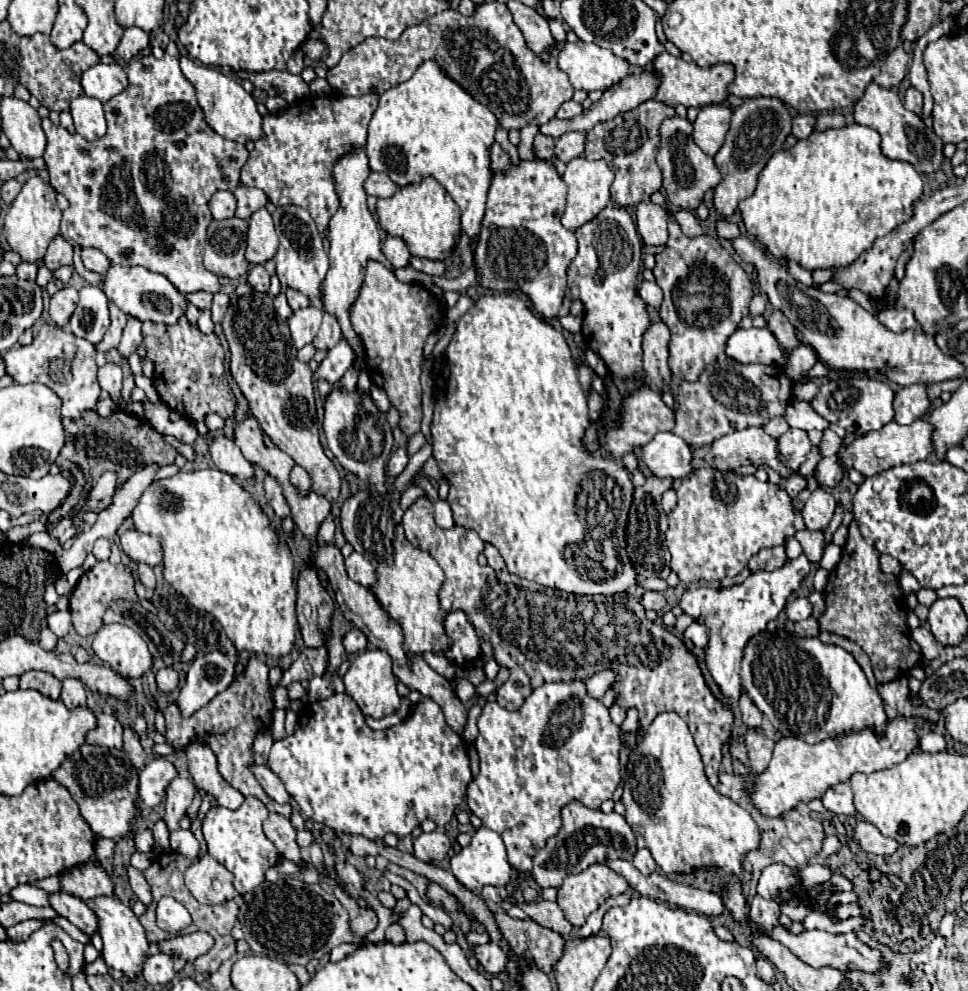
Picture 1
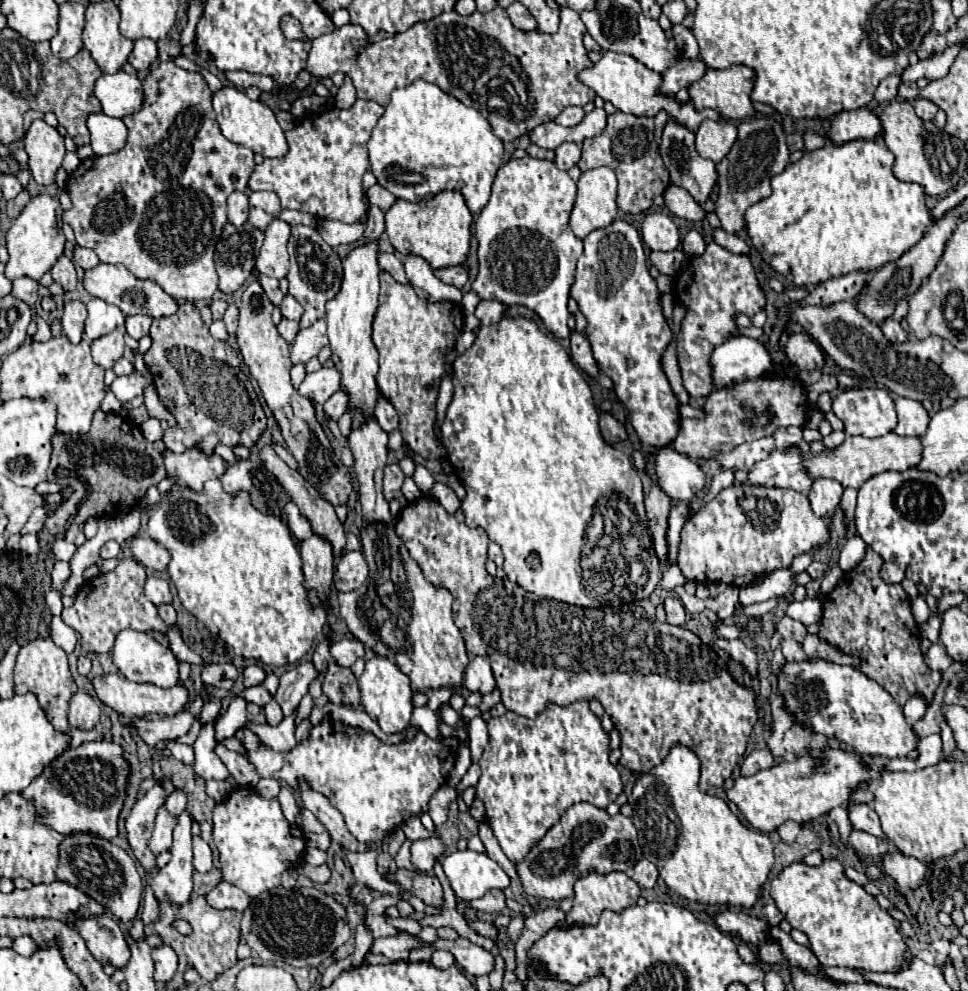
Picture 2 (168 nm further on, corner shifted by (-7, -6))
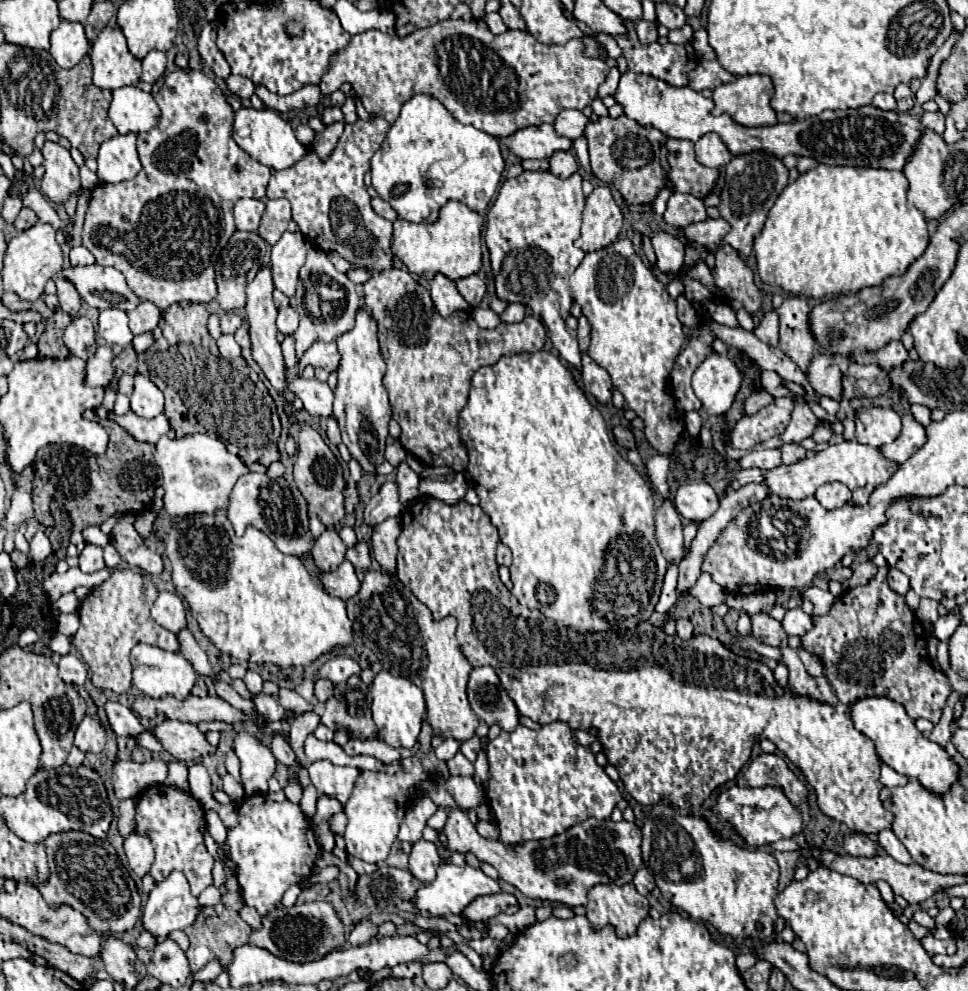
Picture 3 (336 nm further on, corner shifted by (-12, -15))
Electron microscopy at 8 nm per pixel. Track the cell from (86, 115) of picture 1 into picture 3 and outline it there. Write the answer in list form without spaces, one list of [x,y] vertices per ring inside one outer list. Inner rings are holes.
[[[124,134],[106,140],[98,156],[98,180],[102,184],[116,184],[132,180],[142,164],[136,152],[136,134]]]

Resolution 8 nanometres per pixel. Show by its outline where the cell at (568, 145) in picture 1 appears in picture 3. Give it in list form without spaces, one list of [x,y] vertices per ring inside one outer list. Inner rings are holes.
[[[564,150],[554,152],[548,162],[550,162],[550,172],[558,178],[568,178],[570,174],[576,172],[576,160],[570,152],[564,152]]]

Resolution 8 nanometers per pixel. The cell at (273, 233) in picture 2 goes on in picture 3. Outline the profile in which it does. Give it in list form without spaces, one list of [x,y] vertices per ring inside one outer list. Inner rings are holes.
[[[284,232],[278,244],[272,248],[270,266],[274,274],[274,286],[286,296],[294,296],[298,284],[298,272],[306,260],[308,242],[300,232]]]

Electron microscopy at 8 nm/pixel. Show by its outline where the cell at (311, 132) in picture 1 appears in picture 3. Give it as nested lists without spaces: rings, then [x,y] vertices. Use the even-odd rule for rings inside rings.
[[[374,116],[374,120],[366,122],[366,120],[356,120],[354,124],[346,124],[334,152],[330,154],[330,158],[326,162],[322,162],[312,150],[306,154],[304,160],[300,160],[296,166],[288,168],[288,170],[280,170],[274,172],[266,190],[268,198],[286,198],[292,204],[292,220],[298,224],[300,232],[304,234],[304,238],[324,250],[324,252],[338,252],[346,262],[350,262],[354,268],[364,268],[370,270],[372,274],[384,272],[392,268],[392,222],[384,220],[382,216],[378,216],[372,206],[370,206],[370,196],[366,192],[364,186],[364,174],[370,170],[370,160],[374,156],[374,152],[380,148],[380,144],[384,142],[384,136],[388,134],[390,124],[380,118]]]

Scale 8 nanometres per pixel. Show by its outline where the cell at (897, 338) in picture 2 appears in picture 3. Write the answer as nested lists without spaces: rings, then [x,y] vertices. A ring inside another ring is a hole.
[[[890,342],[876,352],[876,362],[882,370],[892,370],[908,360],[908,352],[904,350],[902,342]]]

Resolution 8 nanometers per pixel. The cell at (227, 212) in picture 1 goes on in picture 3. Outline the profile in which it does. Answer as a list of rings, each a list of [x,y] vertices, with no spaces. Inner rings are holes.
[[[242,198],[234,206],[234,220],[238,230],[248,230],[256,232],[260,226],[260,218],[264,214],[266,204],[262,200],[252,200],[252,198]]]

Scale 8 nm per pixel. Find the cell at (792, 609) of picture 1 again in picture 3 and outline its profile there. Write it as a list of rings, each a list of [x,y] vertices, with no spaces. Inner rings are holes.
[[[792,608],[792,610],[786,610],[782,624],[788,636],[802,636],[812,628],[812,616],[804,614],[800,608]]]

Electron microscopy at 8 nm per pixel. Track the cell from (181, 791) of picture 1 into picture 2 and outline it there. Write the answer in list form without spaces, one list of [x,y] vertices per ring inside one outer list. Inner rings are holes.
[[[183,811],[179,815],[179,821],[173,831],[173,847],[171,847],[171,861],[157,873],[157,877],[147,879],[147,883],[153,887],[157,899],[167,899],[171,903],[187,903],[193,881],[193,851],[191,851],[191,813]]]

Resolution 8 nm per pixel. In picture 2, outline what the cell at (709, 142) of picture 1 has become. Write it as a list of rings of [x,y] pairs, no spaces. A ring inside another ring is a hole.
[[[705,119],[697,131],[697,151],[701,157],[719,163],[731,151],[735,139],[737,139],[737,127],[733,121]]]

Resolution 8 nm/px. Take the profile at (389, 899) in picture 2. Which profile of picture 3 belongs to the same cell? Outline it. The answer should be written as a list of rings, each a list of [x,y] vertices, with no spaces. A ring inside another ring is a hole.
[[[364,920],[364,922],[360,922],[360,924],[354,926],[354,930],[350,932],[348,942],[350,942],[352,946],[362,946],[362,944],[370,942],[374,936],[376,936],[376,926],[374,926],[372,922],[366,922],[366,920]]]

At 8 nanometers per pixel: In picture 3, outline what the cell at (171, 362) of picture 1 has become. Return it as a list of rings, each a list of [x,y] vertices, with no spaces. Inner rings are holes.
[[[172,304],[162,328],[162,336],[158,340],[154,340],[154,344],[146,350],[146,352],[136,352],[132,346],[126,346],[120,354],[116,354],[114,358],[114,378],[106,388],[118,388],[118,378],[122,374],[144,374],[148,376],[166,396],[166,408],[164,414],[170,420],[170,428],[176,432],[178,438],[186,436],[186,434],[208,434],[208,436],[216,436],[220,438],[228,452],[240,456],[240,460],[244,464],[252,464],[252,462],[260,462],[264,466],[280,460],[280,452],[278,452],[278,438],[280,438],[280,420],[276,414],[276,404],[272,400],[272,396],[268,394],[268,388],[264,386],[264,382],[258,378],[258,374],[252,370],[248,370],[248,364],[244,358],[236,358],[236,360],[228,360],[218,352],[216,340],[208,334],[206,330],[206,320],[208,320],[208,312],[204,308],[204,304]]]

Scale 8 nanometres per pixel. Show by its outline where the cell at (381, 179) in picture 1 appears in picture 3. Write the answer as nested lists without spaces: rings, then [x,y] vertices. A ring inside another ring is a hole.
[[[372,198],[372,208],[374,208],[374,212],[378,214],[378,216],[382,216],[382,218],[386,218],[386,220],[390,220],[390,222],[394,222],[398,216],[396,216],[396,212],[382,200],[382,198]]]

